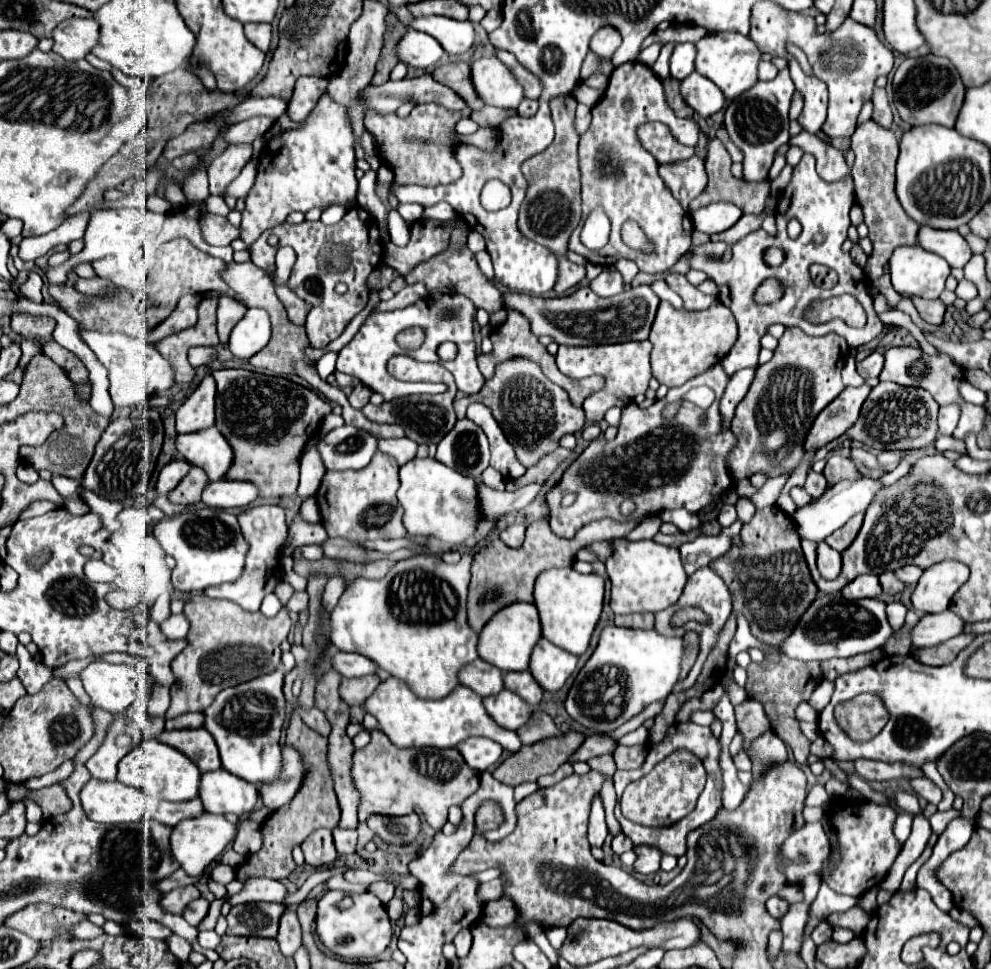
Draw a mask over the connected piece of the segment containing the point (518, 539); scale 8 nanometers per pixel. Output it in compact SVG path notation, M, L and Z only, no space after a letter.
M508 525L502 533L500 533L500 539L508 545L508 547L520 547L524 543L524 531L526 531L526 525Z

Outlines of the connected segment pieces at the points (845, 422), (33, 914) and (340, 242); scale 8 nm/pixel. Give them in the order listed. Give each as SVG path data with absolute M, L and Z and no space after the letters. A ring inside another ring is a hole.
M868 383L860 387L846 387L844 393L840 393L840 397L836 397L836 401L832 401L832 405L828 405L828 409L824 409L812 423L812 429L806 435L806 449L822 447L844 435L846 429L856 423L860 407L866 401L870 389L872 387Z
M36 903L36 905L28 905L28 907L20 909L16 915L8 917L8 921L4 921L4 925L18 929L18 931L30 935L32 939L52 941L60 935L70 937L68 929L72 929L72 925L78 925L80 921L86 921L84 913L76 913L76 911L56 907L50 903Z
M360 207L348 209L348 213L340 219L340 223L326 227L320 221L310 223L304 221L300 225L290 225L282 223L272 227L270 231L264 231L252 245L252 263L258 265L264 271L274 271L274 255L276 247L270 247L266 243L266 237L274 233L278 235L282 245L290 245L296 251L296 265L292 269L292 275L288 279L288 287L304 301L312 305L306 317L306 327L308 327L308 339L310 345L316 349L326 347L330 341L340 337L344 327L350 323L350 319L362 311L368 303L368 277L370 273L380 265L382 261L382 239L376 221L362 211ZM338 283L344 283L348 291L344 295L338 295L334 287Z

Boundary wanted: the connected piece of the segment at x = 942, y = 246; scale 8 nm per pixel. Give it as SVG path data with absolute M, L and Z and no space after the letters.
M920 227L918 243L926 251L932 251L944 257L950 267L964 267L972 257L972 251L966 239L958 231L940 231L932 227Z

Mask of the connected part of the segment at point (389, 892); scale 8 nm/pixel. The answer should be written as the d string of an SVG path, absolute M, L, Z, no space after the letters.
M378 881L378 883L374 883L374 885L370 885L368 887L368 891L370 893L374 893L384 905L394 897L394 893L396 893L396 887L394 885L390 885L390 883L384 883L384 881Z

